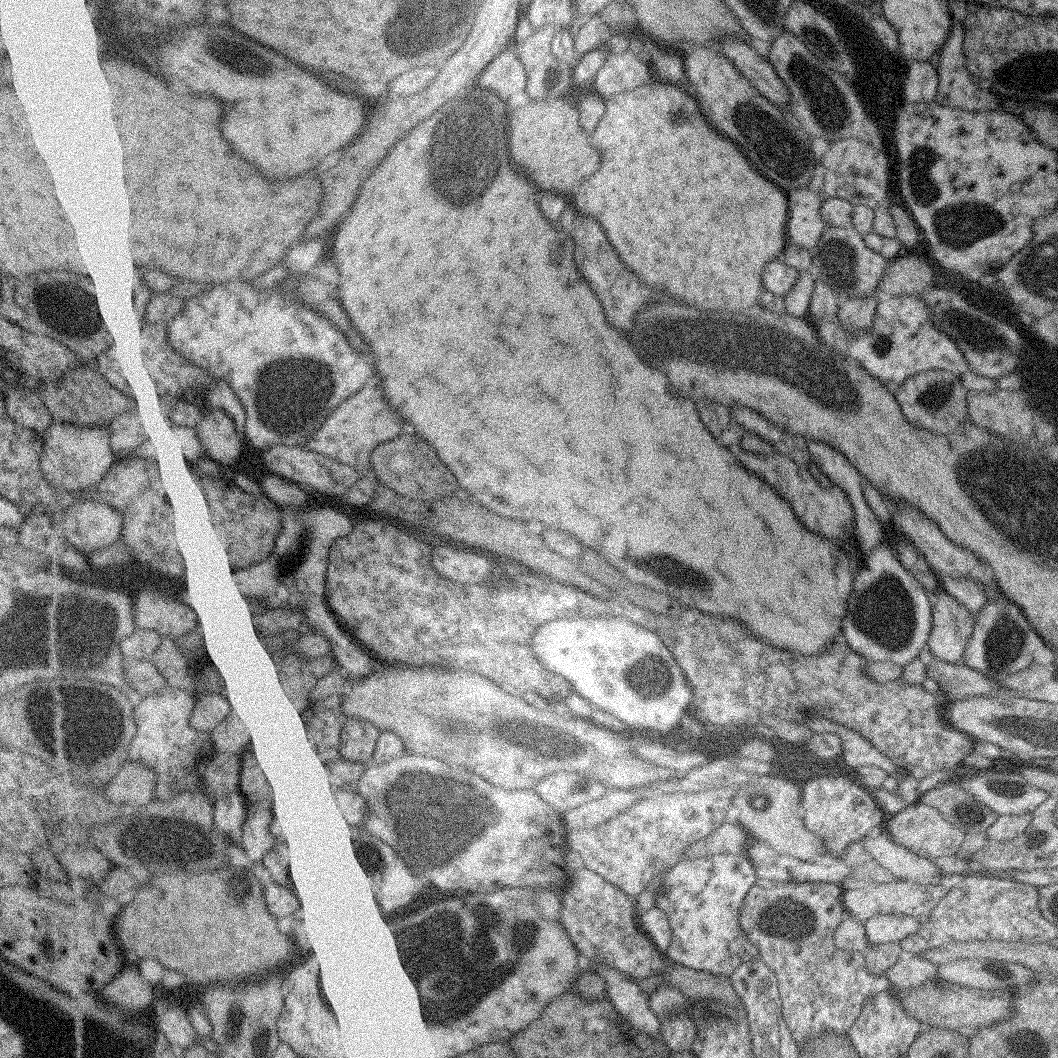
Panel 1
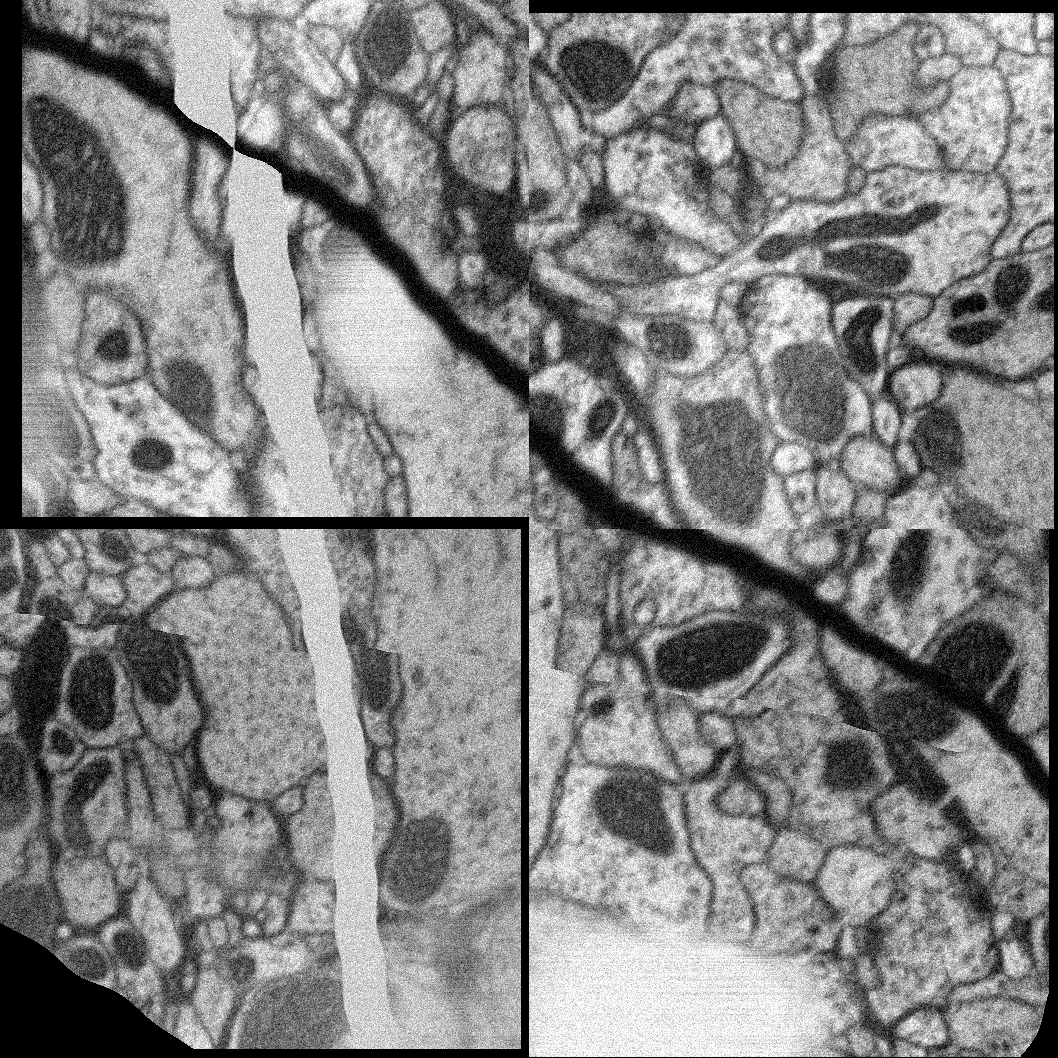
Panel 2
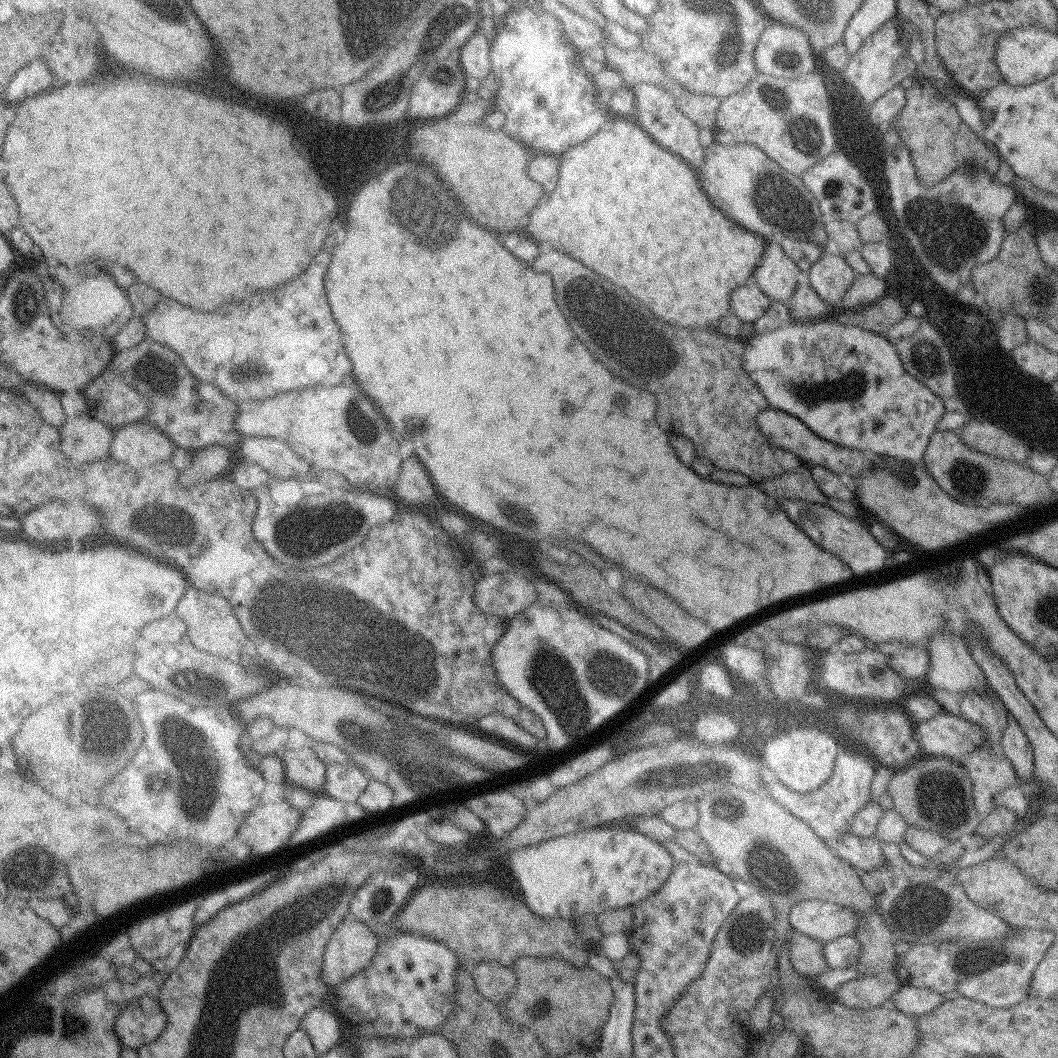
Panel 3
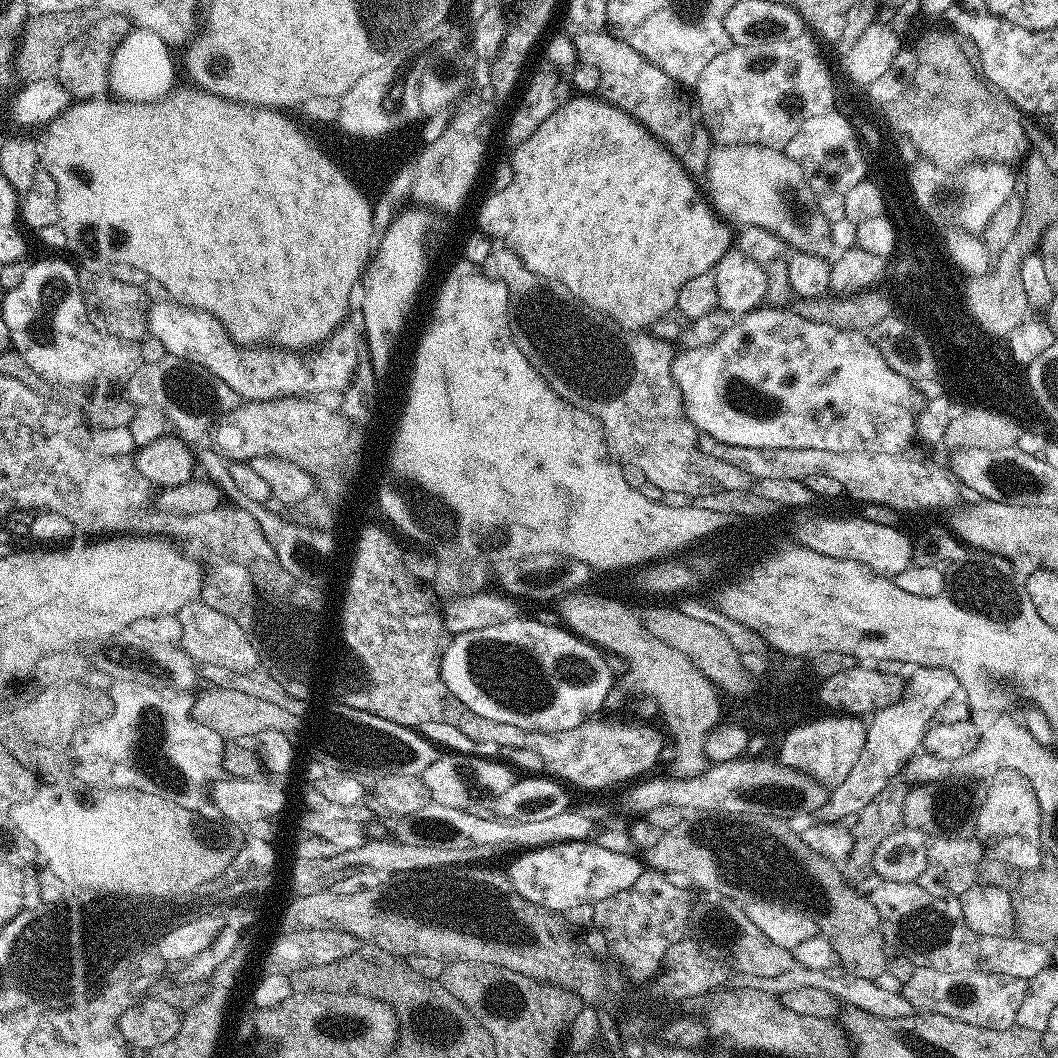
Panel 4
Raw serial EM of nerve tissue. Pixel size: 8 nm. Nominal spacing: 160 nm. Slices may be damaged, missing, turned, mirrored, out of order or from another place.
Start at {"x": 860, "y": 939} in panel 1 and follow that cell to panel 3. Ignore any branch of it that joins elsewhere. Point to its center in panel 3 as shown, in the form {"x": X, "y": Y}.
{"x": 806, "y": 954}

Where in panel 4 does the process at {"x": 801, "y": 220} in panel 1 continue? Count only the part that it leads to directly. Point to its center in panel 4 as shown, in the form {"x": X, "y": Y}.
{"x": 741, "y": 285}

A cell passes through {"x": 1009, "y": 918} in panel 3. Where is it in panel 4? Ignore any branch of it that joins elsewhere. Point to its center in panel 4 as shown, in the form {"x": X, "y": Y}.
{"x": 987, "y": 911}

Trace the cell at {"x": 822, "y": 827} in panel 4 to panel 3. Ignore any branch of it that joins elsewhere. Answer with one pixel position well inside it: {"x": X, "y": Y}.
{"x": 865, "y": 854}

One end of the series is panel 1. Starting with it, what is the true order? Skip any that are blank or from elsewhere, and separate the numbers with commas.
1, 2, 3, 4

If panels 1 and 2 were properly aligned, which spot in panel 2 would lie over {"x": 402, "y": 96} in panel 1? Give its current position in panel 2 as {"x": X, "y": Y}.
{"x": 417, "y": 961}

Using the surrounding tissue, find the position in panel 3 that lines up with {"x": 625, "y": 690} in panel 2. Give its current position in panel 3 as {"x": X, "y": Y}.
{"x": 370, "y": 463}

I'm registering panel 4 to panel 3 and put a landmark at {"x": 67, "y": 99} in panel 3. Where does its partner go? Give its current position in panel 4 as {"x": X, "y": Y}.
{"x": 97, "y": 95}

